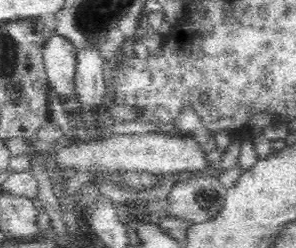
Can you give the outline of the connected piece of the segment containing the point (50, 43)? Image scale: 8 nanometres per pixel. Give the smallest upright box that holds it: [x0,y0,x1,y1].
[41,32,77,99]

